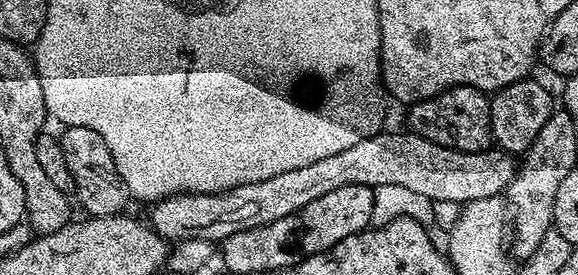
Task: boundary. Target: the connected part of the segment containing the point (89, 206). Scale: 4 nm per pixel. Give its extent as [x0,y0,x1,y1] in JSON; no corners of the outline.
[58,126,130,216]

